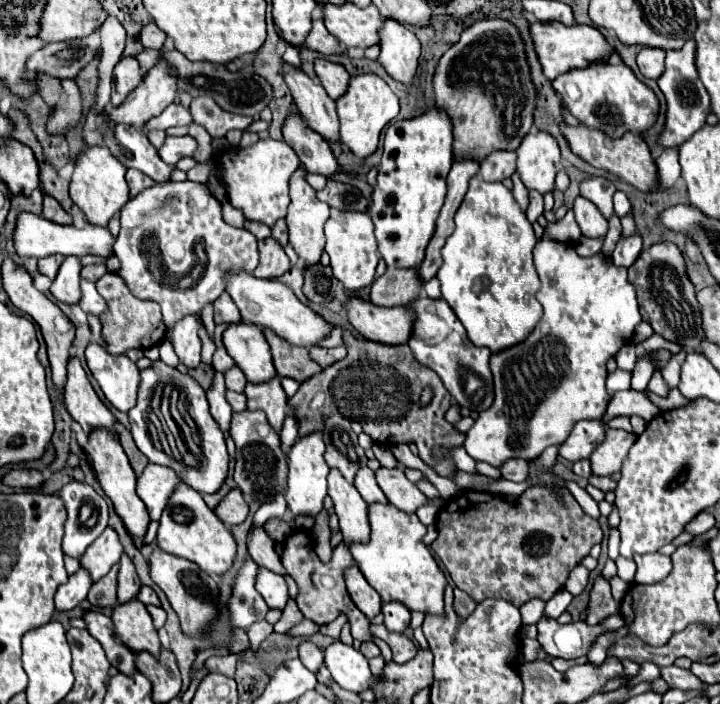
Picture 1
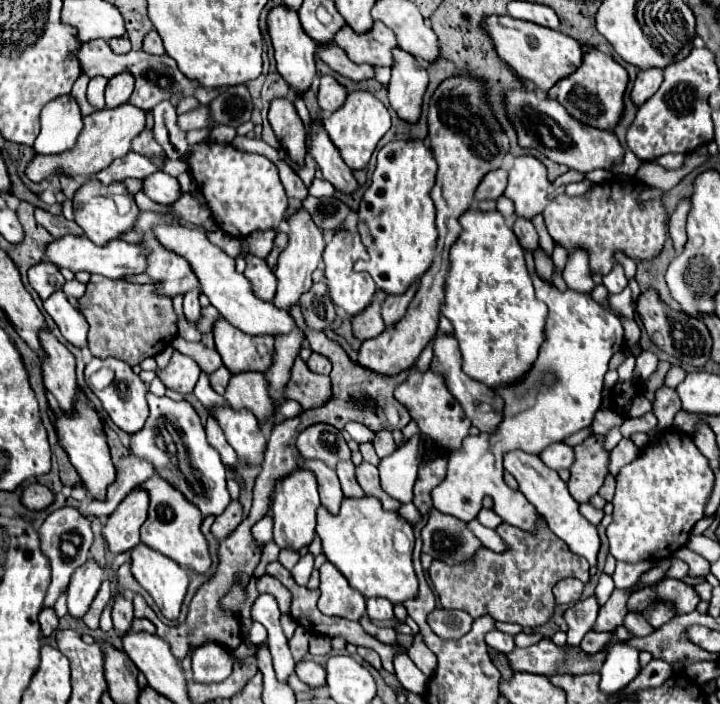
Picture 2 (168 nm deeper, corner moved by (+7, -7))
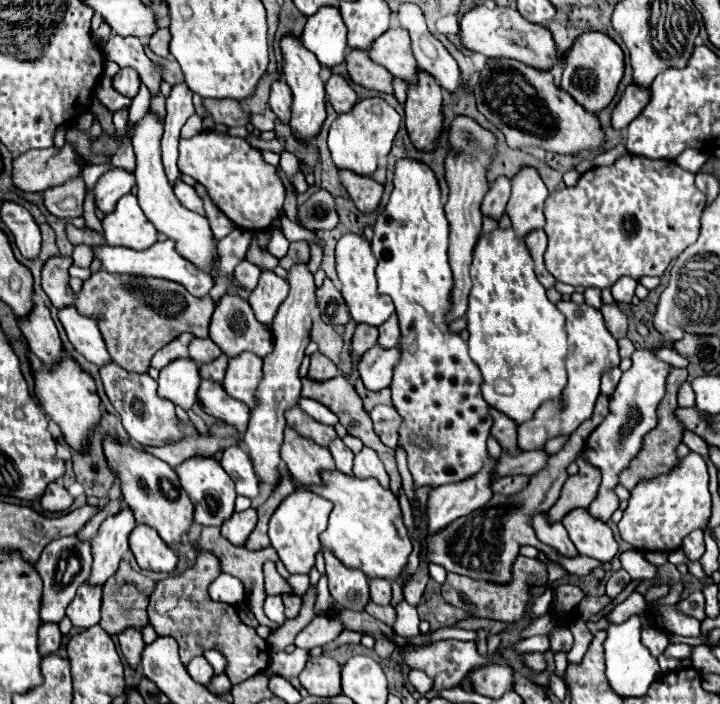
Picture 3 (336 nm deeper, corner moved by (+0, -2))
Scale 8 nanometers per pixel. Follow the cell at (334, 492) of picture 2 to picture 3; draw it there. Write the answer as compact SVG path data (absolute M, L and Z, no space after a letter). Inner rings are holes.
M286 425L284 443L280 447L280 457L290 471L290 475L300 485L320 485L320 473L324 469L334 469L334 459L326 447L316 445L312 439L302 437Z

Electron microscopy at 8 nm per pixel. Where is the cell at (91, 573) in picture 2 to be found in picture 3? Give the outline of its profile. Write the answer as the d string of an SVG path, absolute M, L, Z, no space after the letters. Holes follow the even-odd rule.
M88 583L80 585L74 601L66 609L66 615L74 627L88 629L100 623L100 597L102 587L92 587Z

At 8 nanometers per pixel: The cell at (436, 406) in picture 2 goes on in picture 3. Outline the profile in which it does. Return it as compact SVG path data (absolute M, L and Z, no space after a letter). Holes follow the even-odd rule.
M398 159L394 171L394 191L390 195L386 213L378 215L374 225L372 253L378 259L378 293L392 297L402 333L400 361L394 365L394 375L390 383L392 405L402 417L398 429L398 447L406 451L408 469L414 477L416 487L430 489L474 477L488 459L486 441L492 427L492 415L480 391L480 371L476 363L468 357L468 345L460 339L458 333L450 331L446 321L446 315L450 313L450 293L454 285L446 249L448 221L444 217L442 195L432 169L414 159Z

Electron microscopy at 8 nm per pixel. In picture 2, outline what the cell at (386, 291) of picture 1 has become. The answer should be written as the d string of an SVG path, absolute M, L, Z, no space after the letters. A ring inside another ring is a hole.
M377 290L373 294L373 302L357 316L351 318L353 322L353 334L359 338L359 340L367 340L367 338L375 338L377 334L383 332L385 328L385 322L381 322L381 302L385 300L385 292L383 290Z

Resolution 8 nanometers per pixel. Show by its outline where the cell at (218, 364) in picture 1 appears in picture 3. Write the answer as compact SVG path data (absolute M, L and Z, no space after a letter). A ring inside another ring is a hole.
M192 339L188 351L196 363L208 363L214 361L218 355L222 355L222 351L216 345L212 345L210 339Z

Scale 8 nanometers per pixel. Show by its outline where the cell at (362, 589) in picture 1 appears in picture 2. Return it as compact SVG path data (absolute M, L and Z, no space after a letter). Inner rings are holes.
M325 562L321 568L321 598L319 610L327 616L341 616L347 620L361 620L365 614L365 598L353 590L347 578L331 564Z

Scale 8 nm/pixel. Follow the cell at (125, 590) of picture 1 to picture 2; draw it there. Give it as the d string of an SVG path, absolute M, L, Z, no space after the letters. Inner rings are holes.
M117 592L113 608L111 608L111 618L113 618L113 628L117 630L119 636L123 636L131 628L133 620L133 604L123 598L121 592Z

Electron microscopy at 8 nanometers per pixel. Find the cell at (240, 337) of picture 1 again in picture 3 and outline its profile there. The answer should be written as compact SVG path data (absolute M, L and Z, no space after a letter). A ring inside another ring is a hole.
M226 293L216 301L216 309L214 309L214 315L212 315L212 321L210 321L210 339L228 357L234 357L242 351L252 351L258 357L264 357L274 349L270 327L256 321L250 303L244 301L242 297L236 297L234 293Z

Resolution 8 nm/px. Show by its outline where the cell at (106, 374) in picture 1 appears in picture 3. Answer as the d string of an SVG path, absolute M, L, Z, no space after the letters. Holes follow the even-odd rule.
M110 363L100 369L100 377L104 381L110 403L120 413L126 433L134 441L138 441L142 447L162 447L162 445L170 445L170 443L176 443L182 439L182 431L176 421L174 405L170 401L158 397L158 391L156 391L158 383L148 373L144 373L144 375L130 373L130 371L124 371L122 367L118 367L116 363Z

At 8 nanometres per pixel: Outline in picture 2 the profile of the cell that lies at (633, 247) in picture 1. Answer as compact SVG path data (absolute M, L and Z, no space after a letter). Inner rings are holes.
M621 264L613 266L613 270L603 278L603 284L607 286L607 290L609 290L611 294L621 292L621 290L627 286L627 276L625 276L623 266L621 266Z

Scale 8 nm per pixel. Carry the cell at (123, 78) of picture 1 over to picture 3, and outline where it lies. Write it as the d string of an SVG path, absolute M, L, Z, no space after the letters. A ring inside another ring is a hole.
M120 69L114 79L112 79L112 85L118 93L126 95L126 97L136 97L138 89L140 89L140 77L134 69Z

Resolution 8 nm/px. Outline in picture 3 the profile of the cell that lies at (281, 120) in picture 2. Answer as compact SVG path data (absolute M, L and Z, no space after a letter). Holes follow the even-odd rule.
M278 79L272 83L272 89L270 89L270 109L278 115L278 119L282 123L288 123L290 121L290 105L292 105L292 97L290 97L290 89L288 85Z

